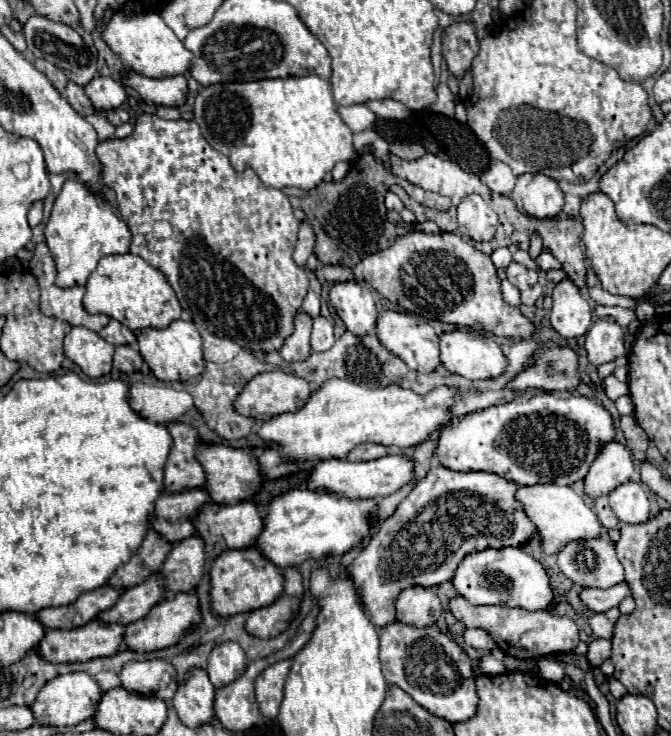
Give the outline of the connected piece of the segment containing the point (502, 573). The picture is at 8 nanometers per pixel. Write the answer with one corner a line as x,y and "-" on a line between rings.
500,548
500,550
482,550
476,554
468,554
456,574
452,578
454,590
464,596
470,604
504,604
504,606
520,606
526,610
546,610
552,602
552,588
546,570
532,556
524,554
520,548

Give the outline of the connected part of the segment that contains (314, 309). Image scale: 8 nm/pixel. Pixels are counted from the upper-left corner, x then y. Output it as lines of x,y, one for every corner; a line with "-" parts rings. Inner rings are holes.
306,270
306,272
308,272
308,278
310,278
310,290
308,290
308,296
304,298
302,310
308,312
312,318
316,318
320,314
320,282
316,280
312,270

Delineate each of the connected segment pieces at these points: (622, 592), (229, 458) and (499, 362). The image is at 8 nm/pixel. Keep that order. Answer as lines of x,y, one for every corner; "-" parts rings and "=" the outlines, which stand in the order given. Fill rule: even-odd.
626,582
616,584
616,586
608,588
608,590
582,588
582,592
580,592
582,604
592,612
606,612
606,610
618,606
624,596
630,596
630,588
628,588
=
214,444
214,446
200,448
196,458
200,458
200,464
204,466
206,482
204,482
202,488
208,492
212,502
216,502
216,504
236,504
236,502
248,500
252,494
256,494
260,490
262,474
258,470
256,458
250,456
248,450
=
462,330
446,332
440,336
440,360
446,370
450,370
452,374
460,374
468,380
498,378
508,368
508,358
490,336
482,336
478,332
462,332

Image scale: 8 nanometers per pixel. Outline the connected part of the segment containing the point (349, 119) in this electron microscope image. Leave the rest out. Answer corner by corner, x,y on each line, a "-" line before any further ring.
352,104
352,106
338,106
338,114
344,118
346,126
352,130
352,134
360,134
374,126
378,116
368,110
366,104

